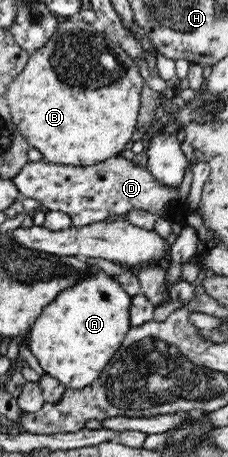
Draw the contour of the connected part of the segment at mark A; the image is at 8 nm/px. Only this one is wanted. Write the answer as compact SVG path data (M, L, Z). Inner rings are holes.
M87 263L87 277L81 277L75 285L63 289L51 303L45 305L39 317L30 329L30 342L28 348L35 355L44 373L48 373L58 379L66 388L81 389L88 386L99 373L105 369L105 365L121 348L122 342L130 329L130 307L132 297L123 289L123 286L102 269Z

